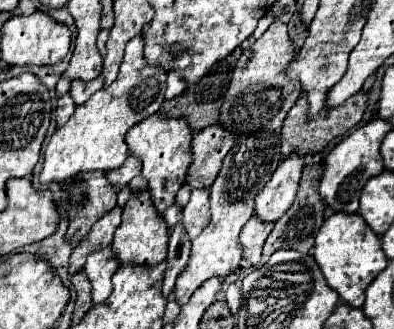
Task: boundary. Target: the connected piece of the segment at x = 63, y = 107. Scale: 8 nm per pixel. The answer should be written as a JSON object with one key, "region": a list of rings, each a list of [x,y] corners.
{"region":[[[67,93],[67,95],[63,95],[57,101],[57,127],[65,125],[69,121],[69,117],[73,115],[73,111],[75,111],[75,103],[73,103],[73,99]]]}

